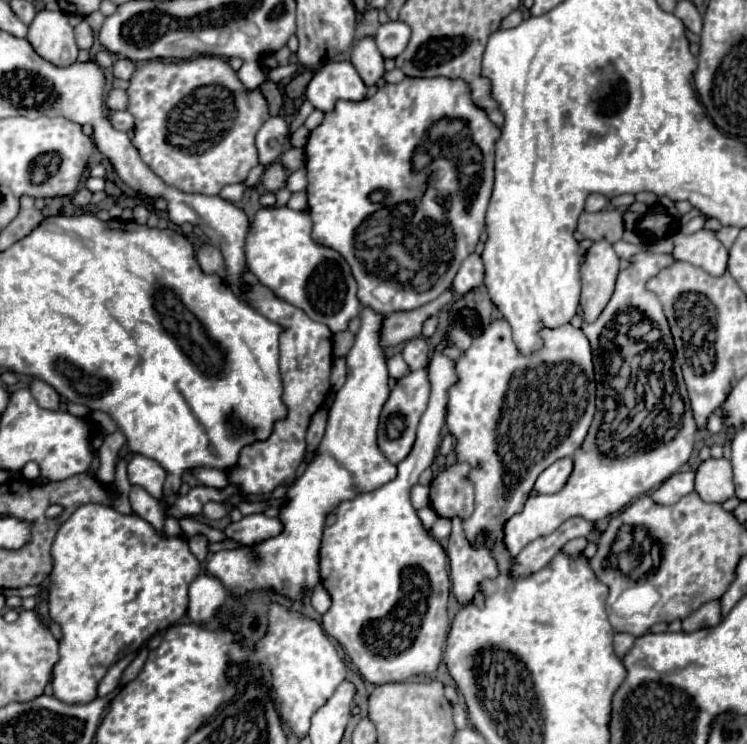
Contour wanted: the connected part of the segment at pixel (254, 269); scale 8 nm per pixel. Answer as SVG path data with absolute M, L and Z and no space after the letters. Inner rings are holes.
M271 207L271 209L259 209L255 219L249 225L247 237L245 237L245 257L249 271L257 277L261 285L271 289L275 297L303 309L311 319L325 323L333 333L345 331L347 323L359 315L361 303L357 299L357 283L351 275L351 269L347 263L341 263L343 257L323 245L317 245L311 239L311 217L305 211L293 211L289 207Z

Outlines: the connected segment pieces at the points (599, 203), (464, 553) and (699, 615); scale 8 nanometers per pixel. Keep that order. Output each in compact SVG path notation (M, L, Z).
M589 195L587 197L587 203L585 203L585 211L589 213L595 213L595 211L603 211L607 207L607 197L603 195Z
M453 519L453 531L449 537L447 555L451 559L453 593L459 603L467 603L479 591L479 583L487 577L495 577L495 559L491 559L487 547L471 547L463 539L461 521Z
M715 599L715 601L701 605L689 617L685 617L683 619L683 631L695 631L699 627L715 625L715 623L719 623L719 619L721 619L721 603L719 603L719 599Z

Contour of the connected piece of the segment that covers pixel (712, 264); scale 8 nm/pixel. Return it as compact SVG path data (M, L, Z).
M701 229L693 235L685 235L685 233L677 231L673 235L673 241L675 241L675 249L673 249L675 259L701 267L703 271L707 271L713 277L721 277L727 271L729 251L715 237L713 231Z

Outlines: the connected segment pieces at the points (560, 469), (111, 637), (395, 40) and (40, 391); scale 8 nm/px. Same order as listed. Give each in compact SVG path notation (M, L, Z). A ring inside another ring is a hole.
M571 457L559 459L539 475L535 483L535 491L537 493L559 493L565 487L571 473L573 473L573 459Z
M89 503L89 505L81 505L57 531L55 541L51 545L51 559L53 559L53 571L49 575L49 589L47 589L47 599L49 599L49 609L51 609L51 619L55 619L61 625L61 639L59 639L59 661L53 665L51 671L51 687L53 687L53 697L67 703L67 705L83 705L89 703L97 697L97 685L103 679L103 675L107 673L107 669L111 665L115 665L117 661L121 661L131 649L135 649L137 645L143 647L145 641L165 629L169 629L173 623L177 623L185 611L187 611L187 589L191 585L191 581L199 575L201 563L195 559L195 555L189 551L187 543L181 541L179 537L167 537L159 531L155 531L155 527L151 523L147 523L145 519L141 519L139 515L123 515L119 511L115 511L113 507L101 505L101 503Z
M389 21L379 27L375 35L375 43L383 57L397 57L409 43L411 29L403 21Z
M33 379L33 383L31 383L31 395L45 409L57 409L59 407L59 395L57 395L57 391L51 385L43 383L41 379Z

